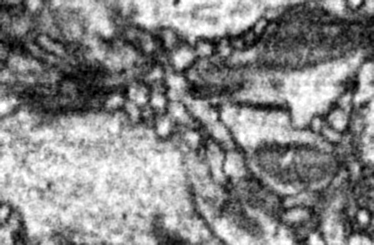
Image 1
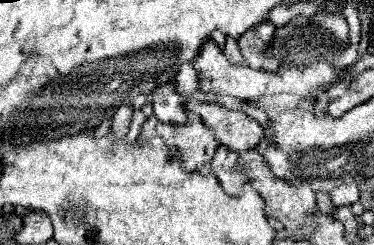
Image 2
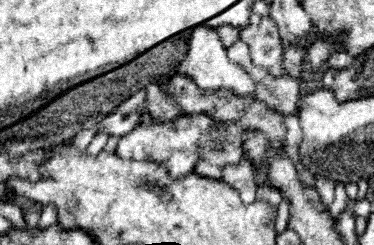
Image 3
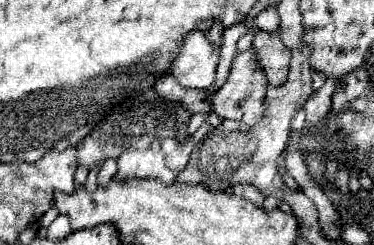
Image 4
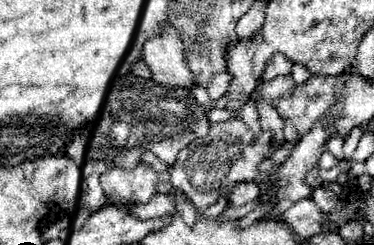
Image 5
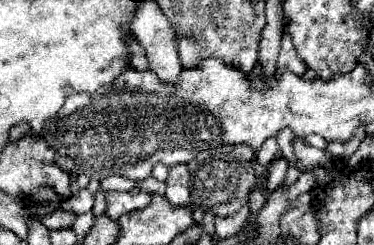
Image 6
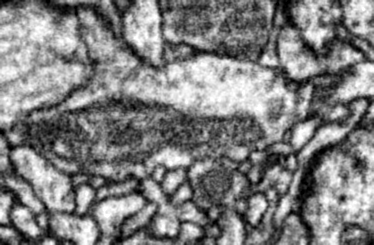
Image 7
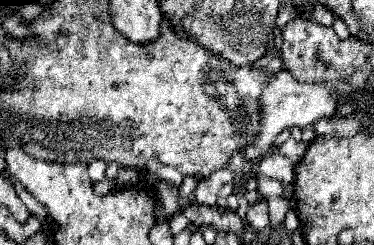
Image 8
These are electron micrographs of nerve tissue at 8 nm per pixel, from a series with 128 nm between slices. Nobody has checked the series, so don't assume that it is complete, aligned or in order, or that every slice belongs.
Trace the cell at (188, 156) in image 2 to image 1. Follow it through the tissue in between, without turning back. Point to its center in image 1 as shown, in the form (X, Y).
(176, 119)

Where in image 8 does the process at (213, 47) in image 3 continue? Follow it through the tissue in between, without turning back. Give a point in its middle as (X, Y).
(135, 12)

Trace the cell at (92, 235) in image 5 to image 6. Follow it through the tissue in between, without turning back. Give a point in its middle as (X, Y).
(156, 225)

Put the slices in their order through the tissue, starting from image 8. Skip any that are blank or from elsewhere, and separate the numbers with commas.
8, 7, 6, 5, 4, 3, 2, 1

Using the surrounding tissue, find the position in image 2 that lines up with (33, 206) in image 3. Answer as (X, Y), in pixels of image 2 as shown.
(36, 211)

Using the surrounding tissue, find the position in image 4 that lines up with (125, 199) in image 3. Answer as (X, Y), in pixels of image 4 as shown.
(129, 207)

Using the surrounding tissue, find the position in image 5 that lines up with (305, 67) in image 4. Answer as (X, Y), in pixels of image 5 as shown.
(298, 64)

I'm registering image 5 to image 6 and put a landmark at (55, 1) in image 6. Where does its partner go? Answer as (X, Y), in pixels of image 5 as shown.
(66, 5)

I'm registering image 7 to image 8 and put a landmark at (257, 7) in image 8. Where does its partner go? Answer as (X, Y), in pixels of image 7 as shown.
(257, 7)

